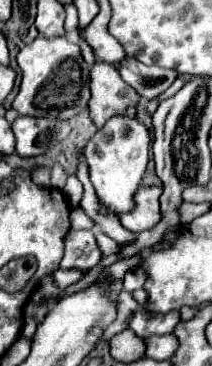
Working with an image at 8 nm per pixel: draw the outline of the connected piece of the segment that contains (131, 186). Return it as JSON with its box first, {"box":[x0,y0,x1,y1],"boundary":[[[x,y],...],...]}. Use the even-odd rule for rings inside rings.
{"box":[83,115,151,215],"boundary":[[[129,115],[111,117],[85,145],[83,155],[89,165],[91,183],[99,199],[115,215],[133,209],[133,193],[137,191],[139,181],[145,173],[149,161],[149,145],[151,145],[149,127],[143,121],[139,121],[139,117],[129,117]]]}

